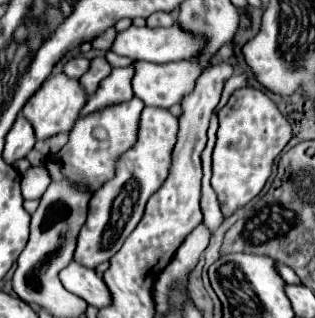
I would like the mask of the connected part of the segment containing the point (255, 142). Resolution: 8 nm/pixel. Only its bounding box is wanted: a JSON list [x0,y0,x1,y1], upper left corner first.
[211,88,291,216]

